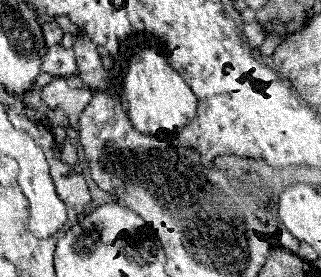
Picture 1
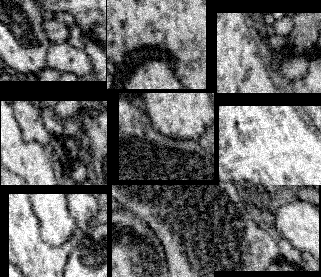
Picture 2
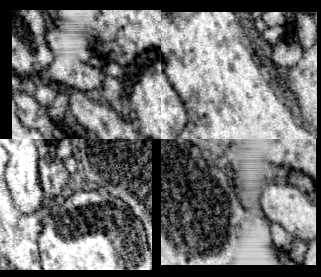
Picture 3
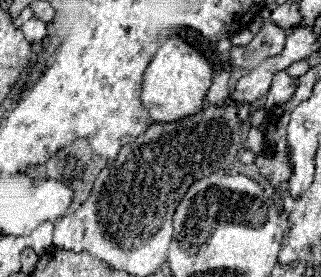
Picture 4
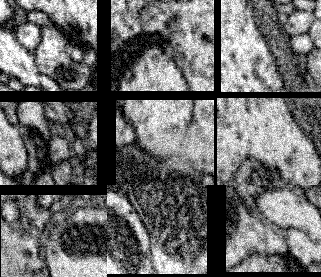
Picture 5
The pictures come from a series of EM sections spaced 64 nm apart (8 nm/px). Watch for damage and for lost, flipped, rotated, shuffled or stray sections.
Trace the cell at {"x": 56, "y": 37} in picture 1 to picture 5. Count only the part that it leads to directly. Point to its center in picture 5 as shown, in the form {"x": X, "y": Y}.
{"x": 28, "y": 35}

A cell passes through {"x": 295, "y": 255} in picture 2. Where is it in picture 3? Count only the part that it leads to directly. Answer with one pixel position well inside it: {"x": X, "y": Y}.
{"x": 282, "y": 239}

